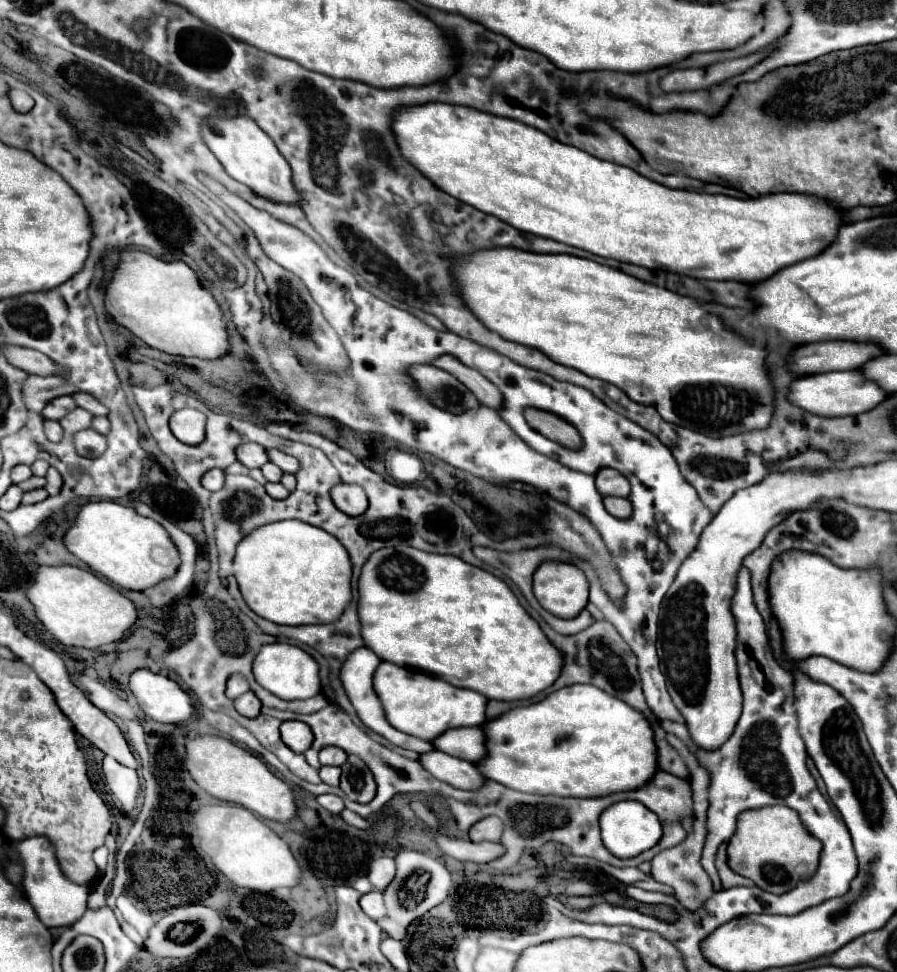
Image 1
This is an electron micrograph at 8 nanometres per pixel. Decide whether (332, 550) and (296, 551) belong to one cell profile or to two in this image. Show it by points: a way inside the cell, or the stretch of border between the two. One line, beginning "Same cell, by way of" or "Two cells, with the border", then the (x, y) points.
Same cell, by way of (314, 547)

